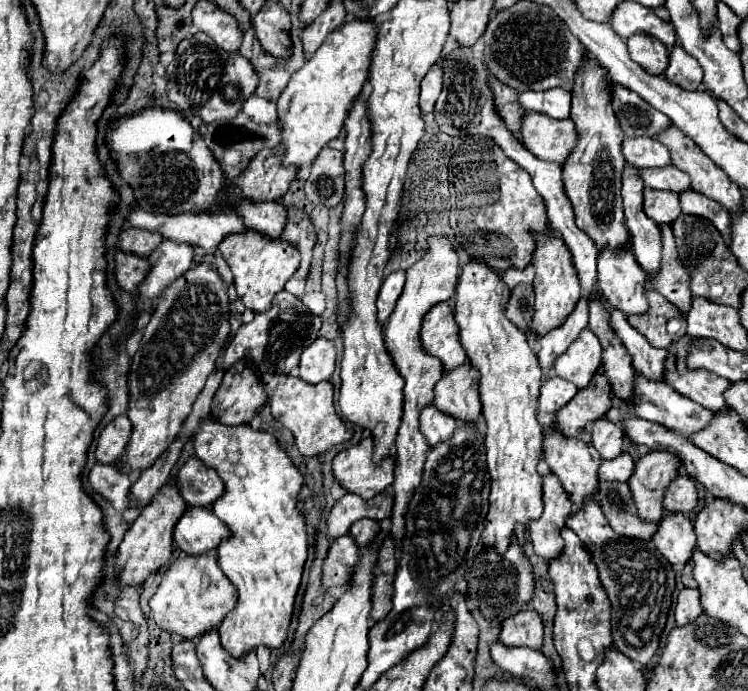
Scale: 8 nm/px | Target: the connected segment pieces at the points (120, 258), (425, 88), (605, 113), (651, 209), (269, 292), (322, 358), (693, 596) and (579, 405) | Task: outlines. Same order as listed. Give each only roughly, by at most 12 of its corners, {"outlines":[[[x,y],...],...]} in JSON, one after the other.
{"outlines":[[[132,253],[114,255],[120,289],[134,295],[148,273],[148,259]],[[434,65],[422,79],[420,111],[432,113],[442,91],[442,69]],[[576,73],[564,161],[576,223],[600,249],[628,247],[624,135],[610,79]],[[644,189],[644,211],[668,225],[682,213],[674,191]],[[256,231],[218,245],[244,307],[270,309],[300,261]],[[318,337],[300,359],[306,383],[330,379],[334,343]],[[682,589],[676,605],[676,625],[692,623],[702,613],[700,593]],[[596,373],[580,389],[554,425],[568,437],[610,409],[612,387]]]}

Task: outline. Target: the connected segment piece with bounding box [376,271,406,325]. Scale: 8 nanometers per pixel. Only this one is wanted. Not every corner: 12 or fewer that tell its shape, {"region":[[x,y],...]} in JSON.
{"region":[[404,271],[390,273],[378,293],[378,323],[384,325],[404,287]]}

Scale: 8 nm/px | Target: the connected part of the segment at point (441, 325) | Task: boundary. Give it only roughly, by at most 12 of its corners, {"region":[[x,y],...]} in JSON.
{"region":[[448,303],[426,313],[420,341],[452,371],[466,361]]}

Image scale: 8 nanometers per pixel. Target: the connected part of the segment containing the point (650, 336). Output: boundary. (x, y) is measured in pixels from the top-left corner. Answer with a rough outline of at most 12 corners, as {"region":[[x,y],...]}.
{"region":[[646,291],[650,309],[630,315],[652,347],[668,349],[686,333],[674,303]]}

